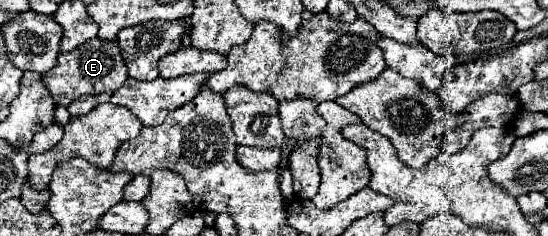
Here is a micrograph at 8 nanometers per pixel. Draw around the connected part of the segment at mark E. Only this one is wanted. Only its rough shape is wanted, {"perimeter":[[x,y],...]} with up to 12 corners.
{"perimeter":[[93,38],[59,54],[41,78],[67,106],[119,90],[127,76],[117,42]]}

